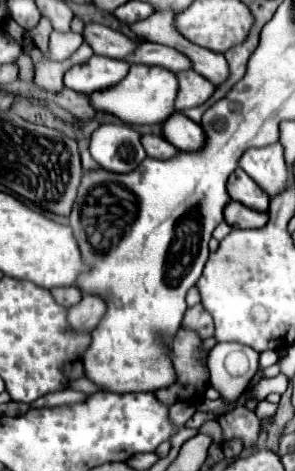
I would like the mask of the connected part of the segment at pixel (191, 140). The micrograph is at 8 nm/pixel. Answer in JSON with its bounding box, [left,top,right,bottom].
[161,113,205,151]

